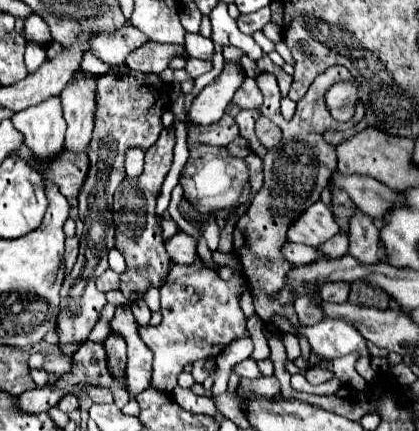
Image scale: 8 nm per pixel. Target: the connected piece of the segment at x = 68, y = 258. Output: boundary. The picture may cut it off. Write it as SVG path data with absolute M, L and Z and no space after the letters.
M69 237L65 241L65 269L73 269L75 261L77 261L77 247L79 247L79 239L77 237Z

